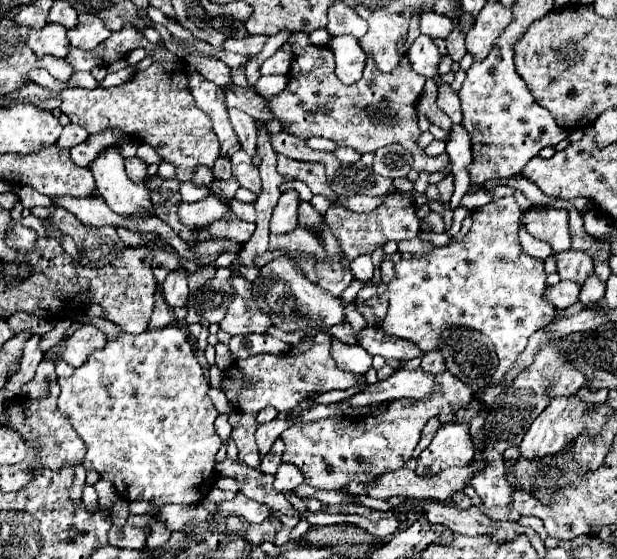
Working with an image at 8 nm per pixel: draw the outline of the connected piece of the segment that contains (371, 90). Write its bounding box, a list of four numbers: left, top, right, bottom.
[270,33,446,173]

